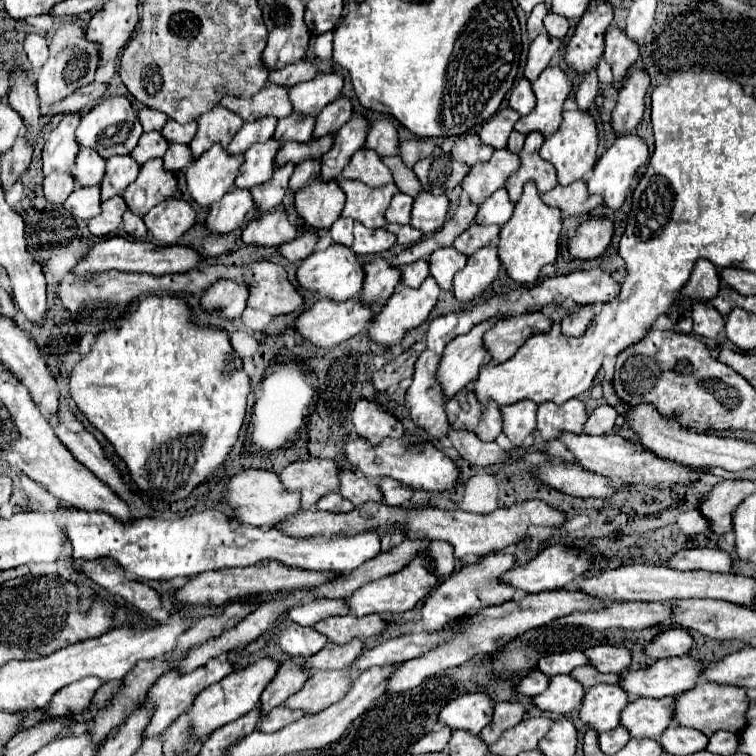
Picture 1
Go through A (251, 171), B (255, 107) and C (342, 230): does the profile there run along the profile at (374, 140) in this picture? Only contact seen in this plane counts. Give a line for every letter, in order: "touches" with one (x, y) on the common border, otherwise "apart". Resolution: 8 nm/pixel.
A: apart
B: apart
C: apart

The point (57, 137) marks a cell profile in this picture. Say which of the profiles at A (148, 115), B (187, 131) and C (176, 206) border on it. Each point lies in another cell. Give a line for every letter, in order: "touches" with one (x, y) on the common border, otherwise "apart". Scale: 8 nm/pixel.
A: apart
B: apart
C: apart

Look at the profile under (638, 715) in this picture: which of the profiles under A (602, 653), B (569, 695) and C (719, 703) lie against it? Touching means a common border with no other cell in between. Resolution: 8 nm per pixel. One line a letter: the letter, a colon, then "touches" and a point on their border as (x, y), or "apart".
A: apart
B: apart
C: touches (673, 711)

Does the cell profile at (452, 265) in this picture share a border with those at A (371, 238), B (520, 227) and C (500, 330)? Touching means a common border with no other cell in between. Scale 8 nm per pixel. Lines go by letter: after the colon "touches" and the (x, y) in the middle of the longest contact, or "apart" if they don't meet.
A: apart
B: apart
C: apart

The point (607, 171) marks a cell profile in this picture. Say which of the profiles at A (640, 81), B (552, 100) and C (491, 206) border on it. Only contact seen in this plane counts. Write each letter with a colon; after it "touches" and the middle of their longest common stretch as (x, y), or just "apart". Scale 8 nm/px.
A: touches (625, 133)
B: apart
C: apart

